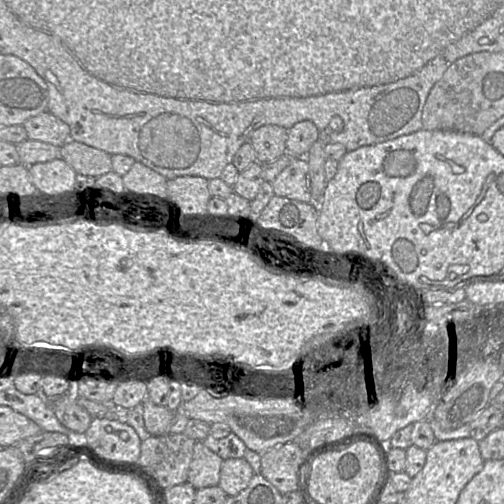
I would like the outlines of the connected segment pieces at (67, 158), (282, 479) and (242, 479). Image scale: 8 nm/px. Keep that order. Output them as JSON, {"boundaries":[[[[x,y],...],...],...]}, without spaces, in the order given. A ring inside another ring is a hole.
{"boundaries":[[[[73,140],[60,147],[60,158],[84,176],[97,178],[112,171],[110,154]]],[[[295,442],[274,446],[261,454],[260,473],[282,494],[296,491],[296,468],[303,448]]],[[[244,457],[225,459],[222,462],[218,486],[228,497],[236,496],[249,485],[254,474]]]]}

